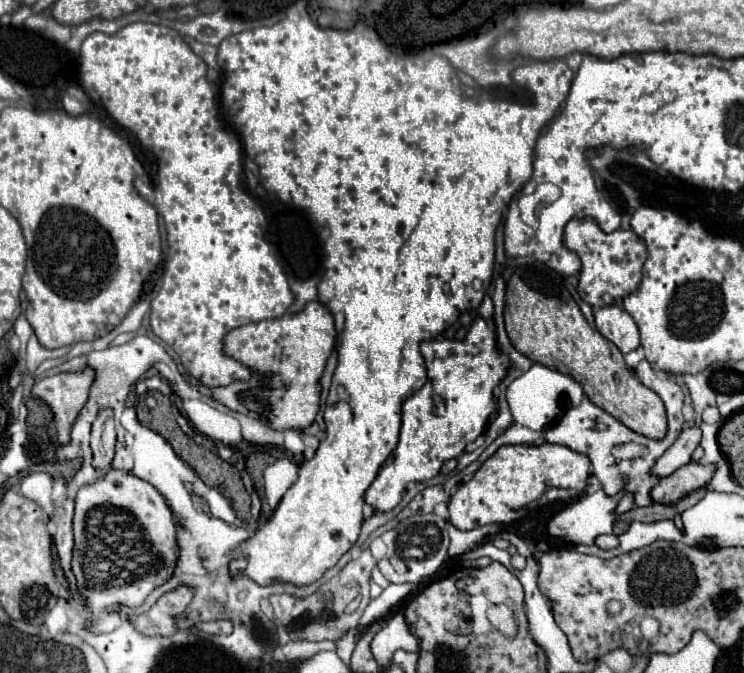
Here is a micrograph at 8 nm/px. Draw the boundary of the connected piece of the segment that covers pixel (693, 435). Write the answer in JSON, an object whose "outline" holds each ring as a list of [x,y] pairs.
{"outline":[[[691,427],[691,429],[683,431],[677,437],[677,441],[655,461],[655,465],[651,467],[651,475],[663,479],[663,477],[675,473],[679,467],[687,465],[691,461],[691,453],[699,445],[699,439],[701,439],[699,427]]]}

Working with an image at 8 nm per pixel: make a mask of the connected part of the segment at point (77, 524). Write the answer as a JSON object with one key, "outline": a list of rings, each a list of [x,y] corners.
{"outline":[[[113,469],[95,483],[79,489],[73,531],[73,573],[79,591],[93,607],[97,633],[113,631],[121,625],[117,613],[105,611],[107,605],[121,603],[125,607],[139,607],[145,597],[171,575],[173,561],[179,553],[175,539],[177,519],[165,497],[147,481],[125,471]]]}

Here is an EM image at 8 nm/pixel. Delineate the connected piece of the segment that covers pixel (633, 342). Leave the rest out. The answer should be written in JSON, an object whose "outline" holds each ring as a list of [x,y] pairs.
{"outline":[[[611,305],[597,309],[593,315],[595,315],[597,331],[605,339],[615,343],[621,353],[629,353],[639,347],[639,329],[633,317],[625,309]]]}

